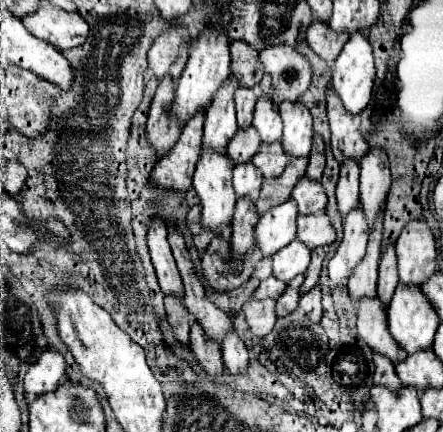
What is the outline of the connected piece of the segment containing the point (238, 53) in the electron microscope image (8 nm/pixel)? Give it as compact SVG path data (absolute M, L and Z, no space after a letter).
M231 42L229 54L231 54L231 72L241 80L239 84L245 88L255 86L261 80L257 50L251 50L251 46L245 46L243 42Z

